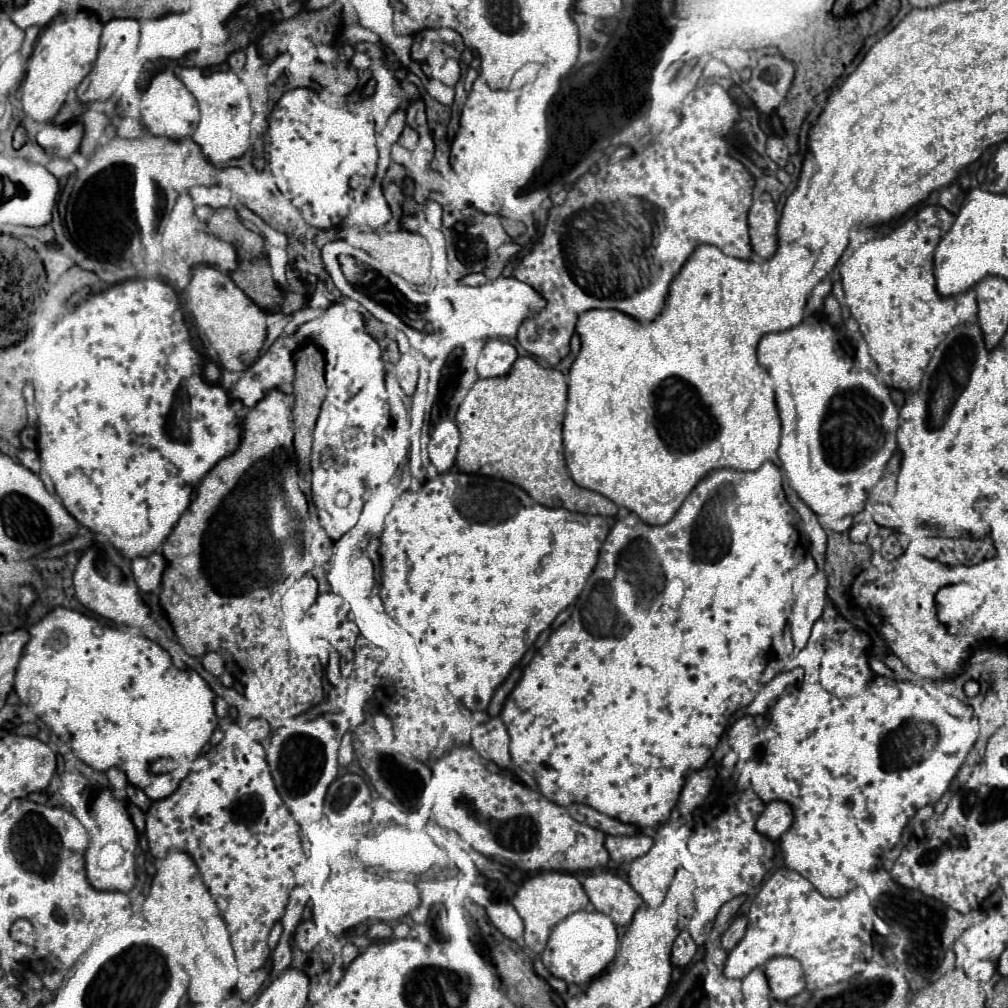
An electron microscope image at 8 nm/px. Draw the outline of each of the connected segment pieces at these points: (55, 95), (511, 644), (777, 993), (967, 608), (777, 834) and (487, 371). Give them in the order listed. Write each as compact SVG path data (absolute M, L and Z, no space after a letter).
M79 12L71 20L57 18L41 32L39 42L27 62L27 74L21 84L21 104L29 118L35 122L49 122L55 118L55 114L59 114L69 90L79 86L79 82L91 72L95 64L99 34L101 22L91 12Z
M449 470L439 474L437 478L425 480L419 490L405 490L393 510L387 516L387 522L383 526L381 534L381 546L379 548L379 596L385 604L385 612L399 624L403 626L419 644L419 656L425 668L429 668L429 678L445 686L455 698L459 698L469 710L487 710L495 690L499 684L511 674L515 664L523 658L523 654L533 646L537 636L549 628L549 624L555 620L555 616L571 606L575 598L581 594L581 590L587 584L589 574L593 572L597 560L599 560L599 550L603 540L609 534L609 524L599 518L599 516L585 516L577 512L569 512L565 508L547 508L537 504L523 488L499 480L499 478L489 478L481 474L465 474L459 470Z
M771 958L763 970L769 980L771 998L775 1000L789 1000L805 990L803 968L795 958Z
M969 584L959 586L943 586L939 594L935 594L935 606L937 606L937 618L951 630L951 634L959 632L961 620L969 618L971 612L975 612L983 602L983 596L977 588Z
M775 800L765 806L763 814L757 820L757 830L761 834L767 834L767 838L771 840L779 840L791 824L793 824L793 812L789 804Z
M491 338L481 350L477 372L481 378L487 376L503 376L511 370L513 362L517 360L517 348L509 340Z

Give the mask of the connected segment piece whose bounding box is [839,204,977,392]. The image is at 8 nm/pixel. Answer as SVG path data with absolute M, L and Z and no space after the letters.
M925 206L905 224L895 228L885 238L875 238L861 244L847 262L839 264L841 282L845 288L845 304L849 306L851 314L859 322L863 338L869 346L869 354L877 364L877 378L887 388L901 388L901 390L915 390L919 388L925 368L937 348L937 344L951 332L955 326L963 322L977 320L977 300L975 292L963 292L957 296L939 296L935 288L935 268L933 268L933 250L943 234L951 228L955 216L945 210L943 206Z

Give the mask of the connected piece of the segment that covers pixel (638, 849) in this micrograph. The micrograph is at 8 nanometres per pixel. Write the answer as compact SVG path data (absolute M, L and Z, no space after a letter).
M635 834L635 836L607 836L605 846L609 856L615 862L631 862L637 856L643 856L655 840L647 834Z

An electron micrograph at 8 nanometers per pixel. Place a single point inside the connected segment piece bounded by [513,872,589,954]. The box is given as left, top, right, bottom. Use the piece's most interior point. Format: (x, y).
(543, 900)

